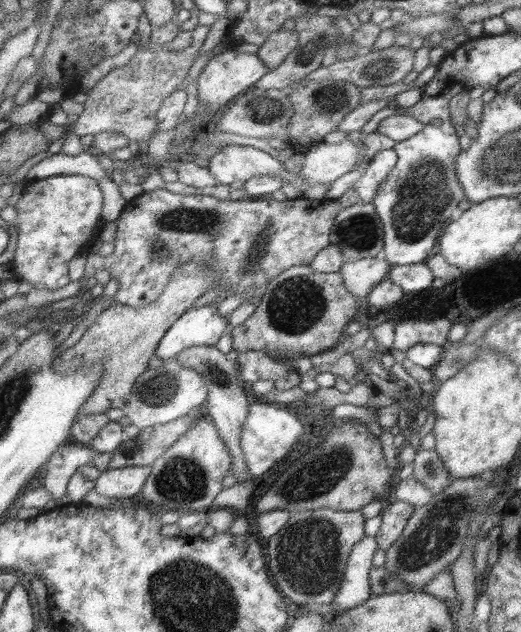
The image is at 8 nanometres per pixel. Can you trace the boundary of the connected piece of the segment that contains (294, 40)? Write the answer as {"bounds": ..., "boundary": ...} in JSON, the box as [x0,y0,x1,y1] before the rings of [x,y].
{"bounds":[254,28,298,71],"boundary":[[[279,28],[274,32],[271,32],[267,36],[267,39],[258,48],[254,49],[254,52],[263,62],[264,66],[267,66],[269,71],[276,68],[287,57],[287,54],[291,53],[298,46],[298,33],[291,30],[282,30]]]}

